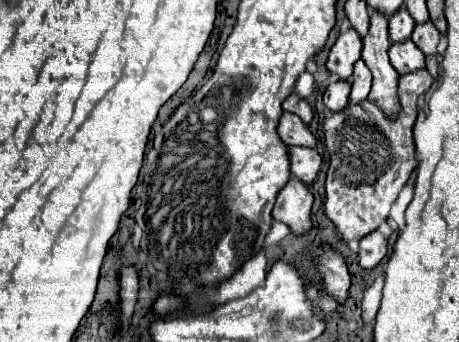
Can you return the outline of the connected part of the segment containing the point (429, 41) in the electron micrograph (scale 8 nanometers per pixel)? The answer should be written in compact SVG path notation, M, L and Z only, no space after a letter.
M428 20L428 22L416 24L416 28L414 28L414 32L412 32L412 40L414 40L414 44L428 56L428 54L436 54L436 46L438 46L440 34L438 34L438 30L434 28L432 20Z

